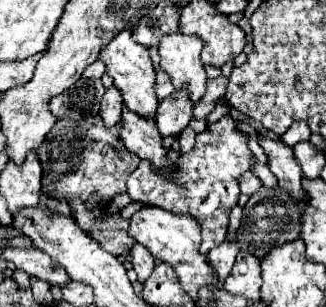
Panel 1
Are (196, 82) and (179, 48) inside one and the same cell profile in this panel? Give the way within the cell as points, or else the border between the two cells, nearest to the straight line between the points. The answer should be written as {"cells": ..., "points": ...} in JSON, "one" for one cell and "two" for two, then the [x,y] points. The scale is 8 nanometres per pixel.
{"cells":"one","points":[[187,64]]}

